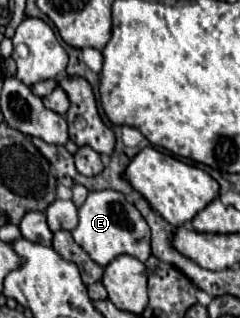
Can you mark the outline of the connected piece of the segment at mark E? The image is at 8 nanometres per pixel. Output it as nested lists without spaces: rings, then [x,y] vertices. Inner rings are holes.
[[[91,191],[85,199],[85,203],[79,207],[79,225],[73,229],[73,239],[79,243],[89,257],[99,263],[107,265],[117,255],[133,255],[139,261],[147,261],[151,255],[151,233],[149,225],[141,217],[141,213],[135,209],[135,205],[125,201],[125,195],[119,191]]]

